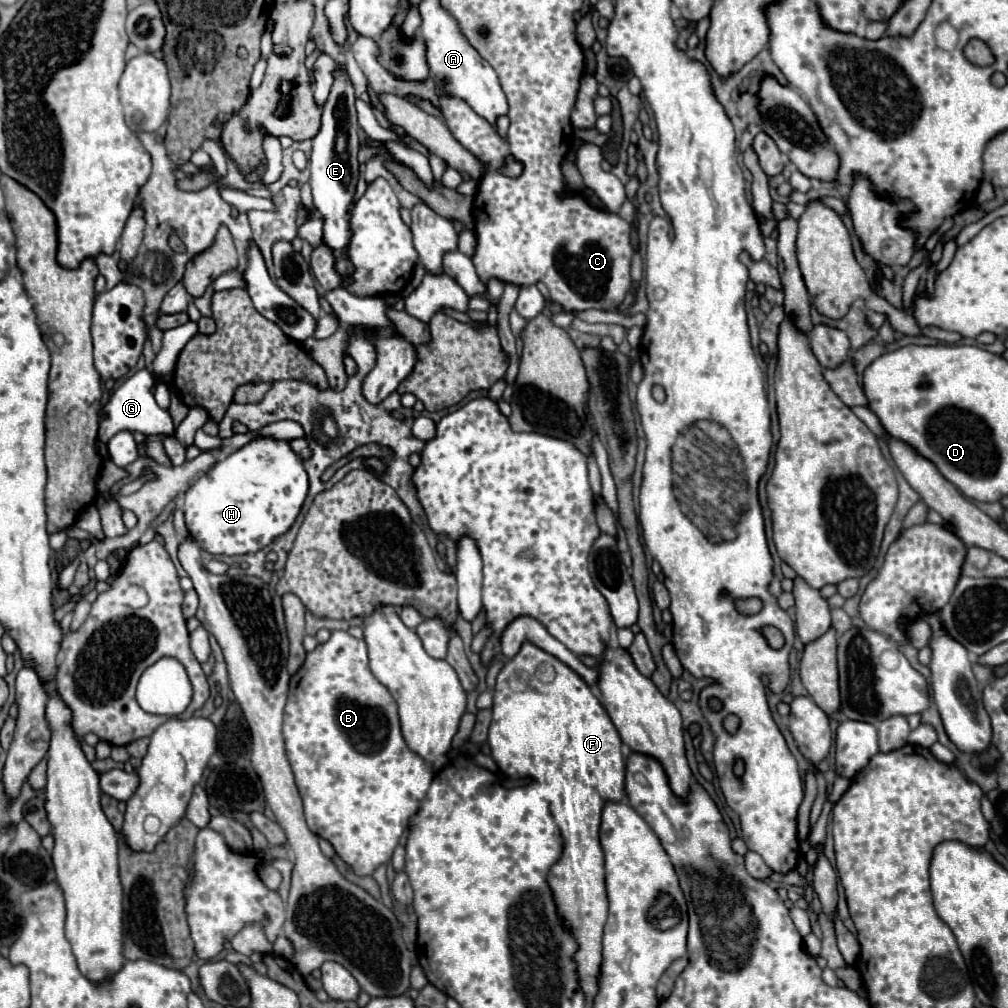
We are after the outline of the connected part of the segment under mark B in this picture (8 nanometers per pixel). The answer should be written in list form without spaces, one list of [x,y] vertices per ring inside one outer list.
[[[333,631],[327,643],[321,643],[307,653],[303,667],[289,683],[283,737],[309,829],[327,839],[357,875],[373,875],[379,865],[391,859],[393,849],[397,847],[409,817],[417,811],[417,803],[425,797],[435,771],[403,741],[397,703],[389,689],[373,677],[363,639],[355,639],[347,631]]]

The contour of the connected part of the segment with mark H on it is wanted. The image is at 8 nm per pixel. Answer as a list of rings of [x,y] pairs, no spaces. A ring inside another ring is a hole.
[[[257,437],[243,445],[239,451],[215,463],[189,491],[185,493],[185,525],[189,535],[197,545],[213,555],[245,555],[265,549],[275,537],[283,535],[295,521],[301,511],[301,505],[307,497],[307,473],[303,469],[303,459],[291,449],[289,441],[275,441],[271,437]]]

